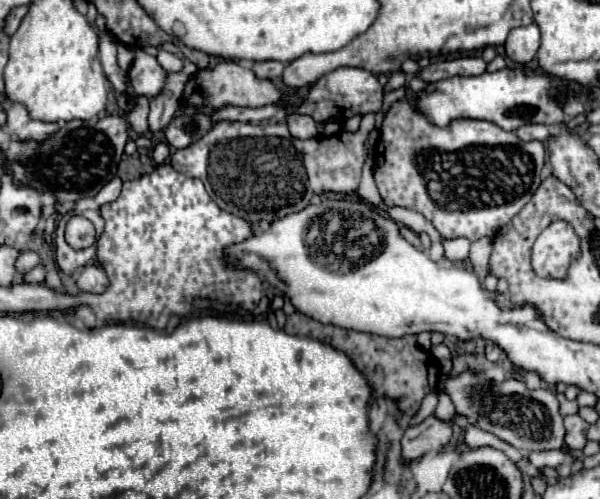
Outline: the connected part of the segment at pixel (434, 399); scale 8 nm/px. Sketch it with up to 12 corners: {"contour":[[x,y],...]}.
{"contour":[[428,394],[410,424],[420,424],[432,416],[438,404],[438,394]]}

